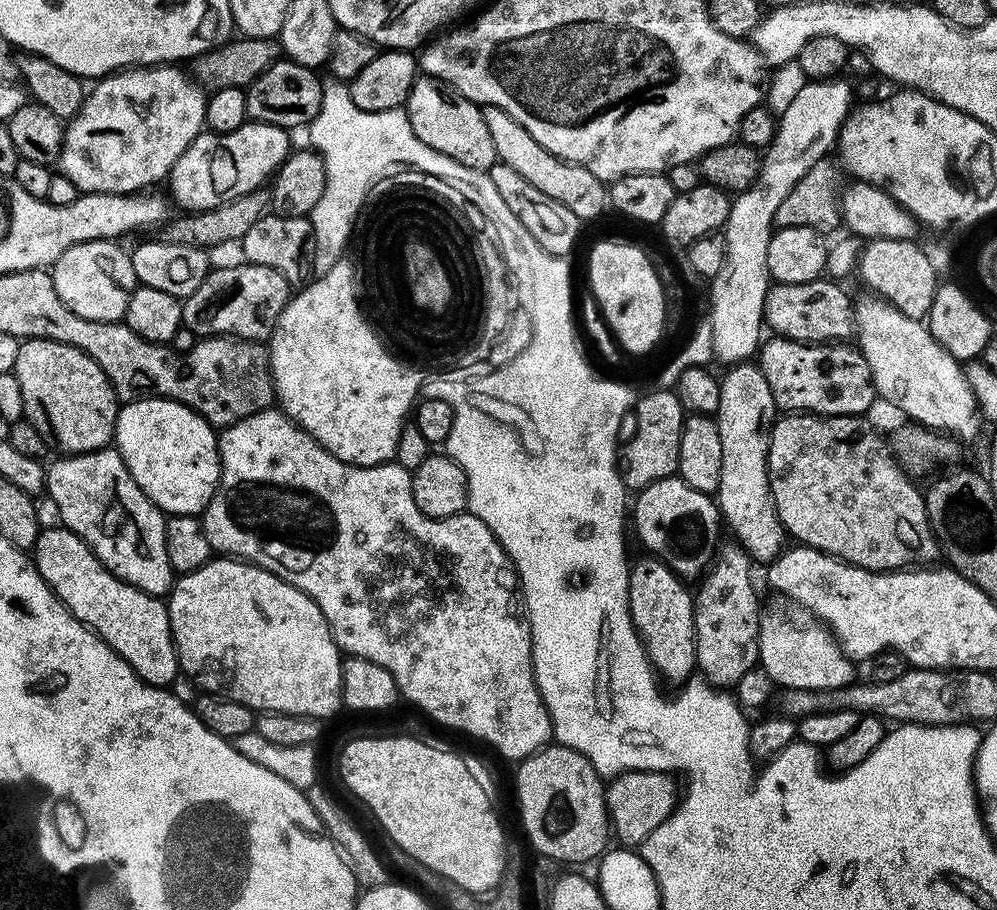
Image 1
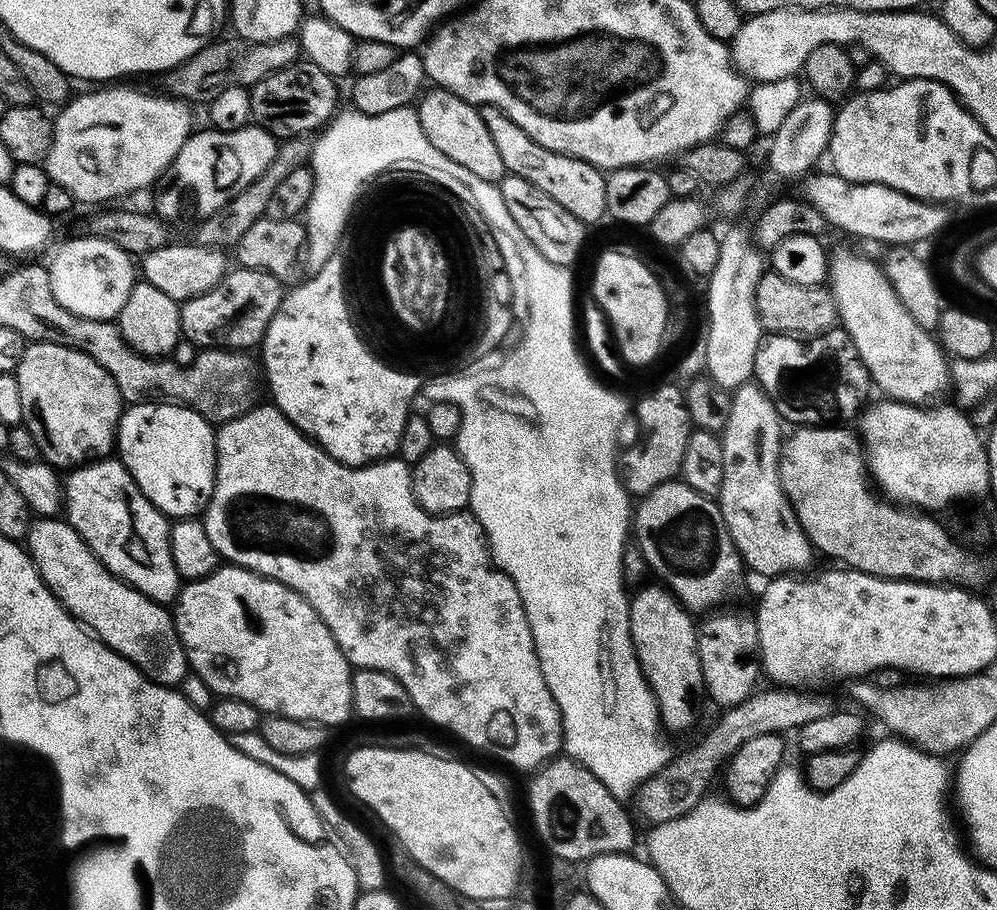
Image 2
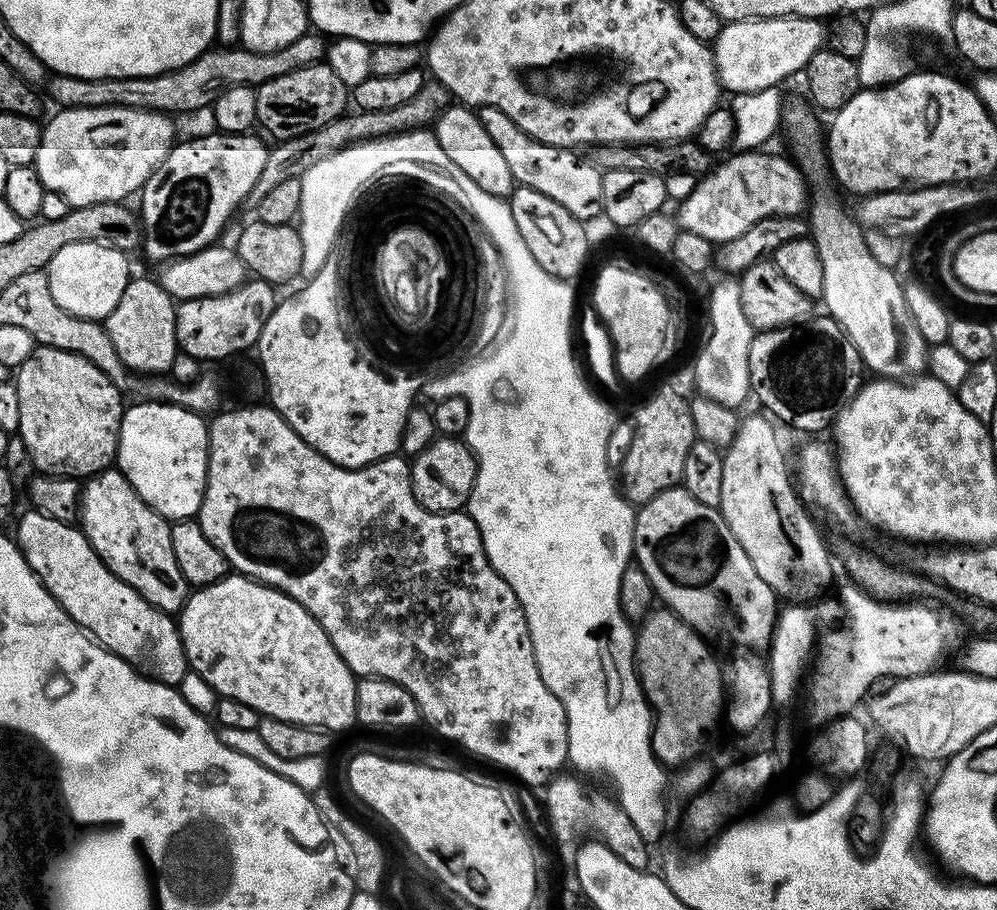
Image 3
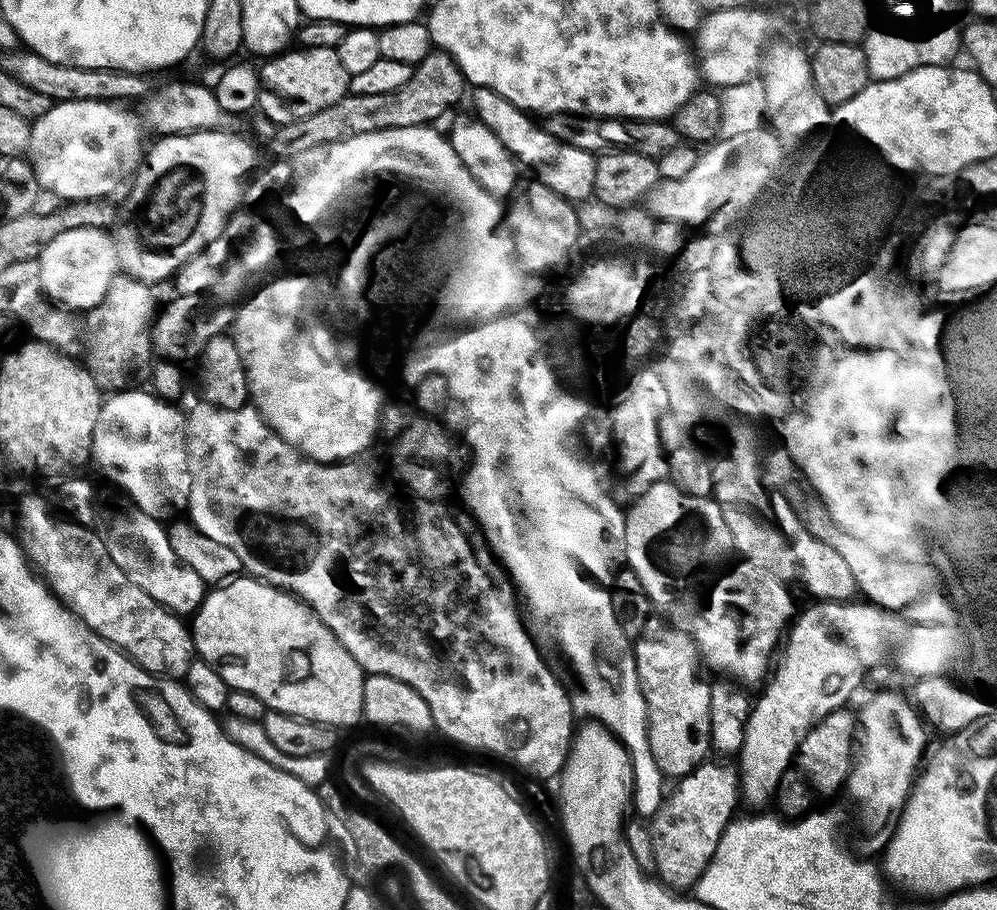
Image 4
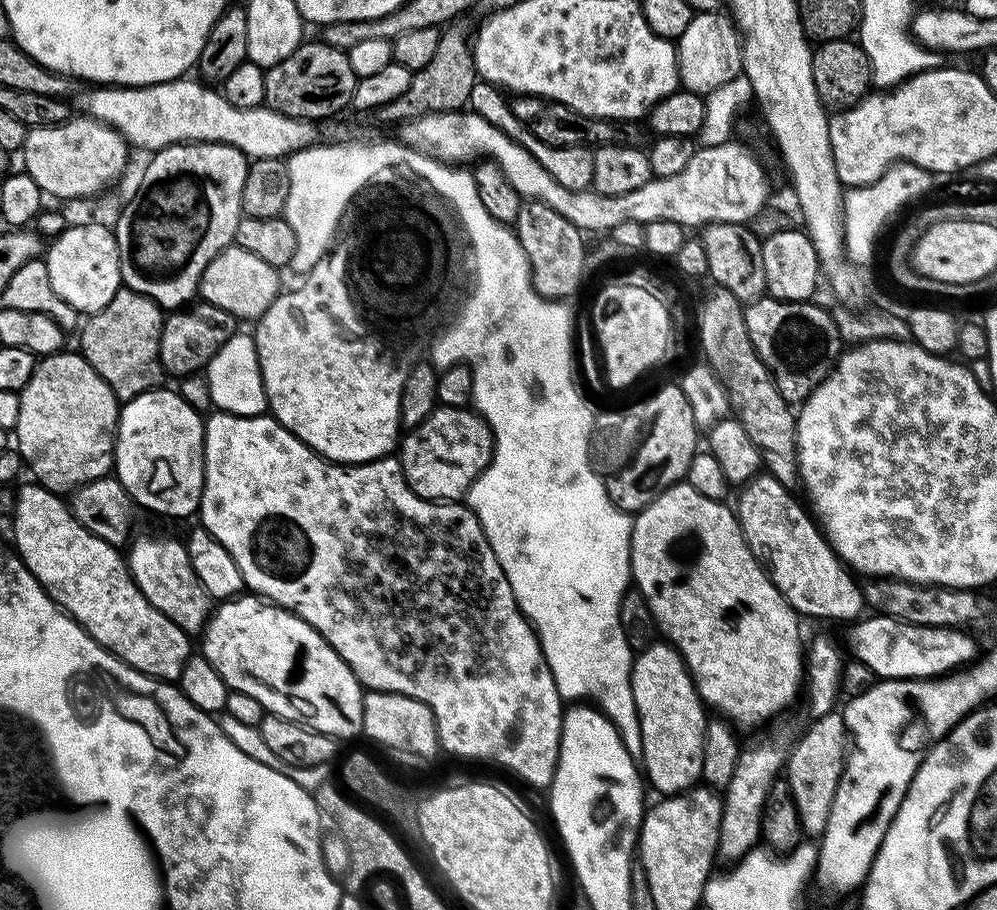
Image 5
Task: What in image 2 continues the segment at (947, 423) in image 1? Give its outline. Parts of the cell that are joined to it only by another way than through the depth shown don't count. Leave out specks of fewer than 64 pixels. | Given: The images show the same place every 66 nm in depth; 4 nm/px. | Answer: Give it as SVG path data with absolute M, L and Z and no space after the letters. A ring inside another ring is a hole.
M840 248L836 253L832 252L827 261L827 279L830 281L830 295L836 300L839 323L850 334L868 375L872 377L873 385L881 388L884 391L881 393L887 399L927 405L931 396L940 396L944 391L949 391L949 361L937 337L920 326L899 301L894 286L890 286L883 267L875 259L869 259L856 250L851 252L848 248Z

